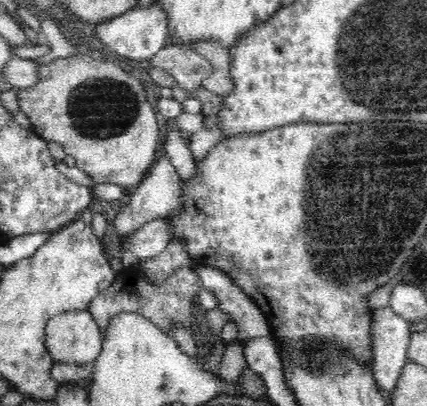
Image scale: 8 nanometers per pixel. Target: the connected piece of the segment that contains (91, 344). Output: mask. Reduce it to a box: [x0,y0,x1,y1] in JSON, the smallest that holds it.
[45,310,102,365]

